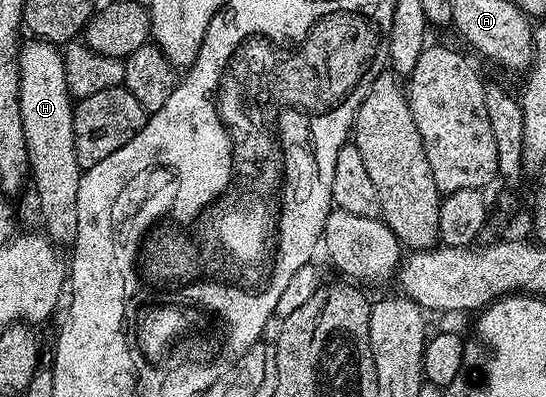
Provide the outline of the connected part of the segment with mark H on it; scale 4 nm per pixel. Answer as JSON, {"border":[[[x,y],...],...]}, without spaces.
{"border":[[[43,41],[25,42],[20,48],[20,112],[22,129],[26,129],[28,166],[31,178],[36,179],[36,199],[40,202],[40,215],[44,218],[43,230],[57,245],[71,245],[78,233],[78,181],[81,169],[74,153],[74,121],[72,113],[74,100],[66,85],[64,56],[51,43]]]}

